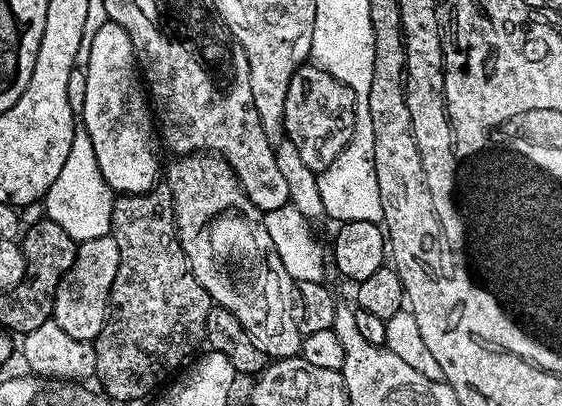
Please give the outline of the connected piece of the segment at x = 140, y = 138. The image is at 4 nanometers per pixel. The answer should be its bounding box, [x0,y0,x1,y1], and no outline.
[81,22,161,195]

